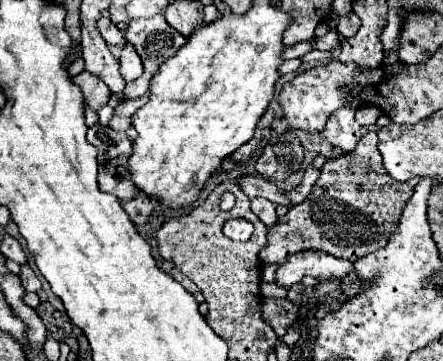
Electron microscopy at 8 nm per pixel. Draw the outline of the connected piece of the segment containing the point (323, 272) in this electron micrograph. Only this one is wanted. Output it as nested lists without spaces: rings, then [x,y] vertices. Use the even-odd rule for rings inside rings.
[[[307,250],[303,254],[293,254],[291,258],[287,258],[285,264],[281,264],[277,268],[275,284],[289,288],[289,286],[301,282],[303,276],[313,276],[319,282],[343,280],[351,270],[353,270],[353,264],[343,258]]]

